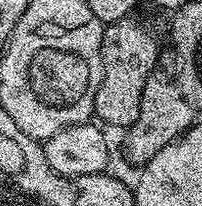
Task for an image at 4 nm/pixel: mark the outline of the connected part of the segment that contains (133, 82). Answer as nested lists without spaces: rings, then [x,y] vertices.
[[[136,18],[115,20],[104,25],[102,34],[102,82],[98,86],[98,94],[94,96],[94,116],[101,125],[109,124],[112,128],[126,130],[138,118],[138,110],[142,106],[142,90],[146,90],[146,82],[153,79],[156,68],[156,40],[136,21]]]

